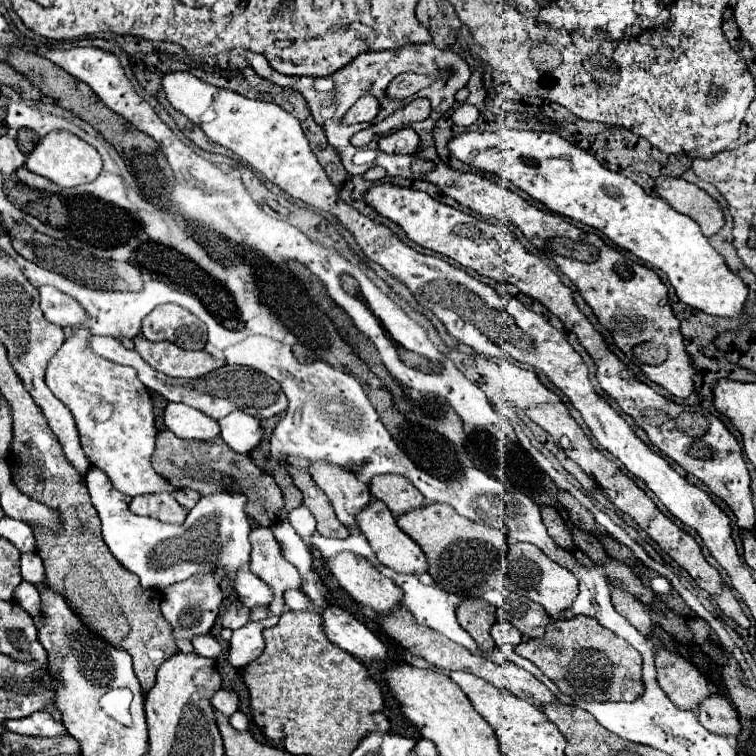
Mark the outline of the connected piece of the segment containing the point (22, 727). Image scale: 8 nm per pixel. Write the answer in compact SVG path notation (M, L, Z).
M35 712L27 718L7 720L3 724L7 730L25 736L61 736L67 732L65 726L61 722L55 722L49 712Z

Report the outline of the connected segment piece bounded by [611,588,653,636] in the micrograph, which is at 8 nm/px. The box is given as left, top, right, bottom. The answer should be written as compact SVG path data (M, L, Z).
M611 588L611 602L617 608L621 616L625 616L637 630L641 630L645 636L651 636L651 618L645 610L645 606L627 590L621 588Z

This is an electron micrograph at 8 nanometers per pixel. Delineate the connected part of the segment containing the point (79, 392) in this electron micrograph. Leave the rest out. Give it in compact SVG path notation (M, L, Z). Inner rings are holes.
M87 328L75 330L49 360L45 372L49 390L71 410L85 456L109 476L119 492L129 496L173 492L175 488L151 466L157 428L153 402L141 400L143 394L149 398L147 388L139 382L135 368L93 354L89 350L89 336L91 332Z

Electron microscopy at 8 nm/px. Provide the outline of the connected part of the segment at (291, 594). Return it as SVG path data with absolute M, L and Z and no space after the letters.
M287 590L287 592L285 592L285 604L287 604L291 610L311 610L311 612L317 612L317 614L321 614L321 612L325 610L325 608L315 606L313 600L311 600L307 594L299 592L299 590Z

